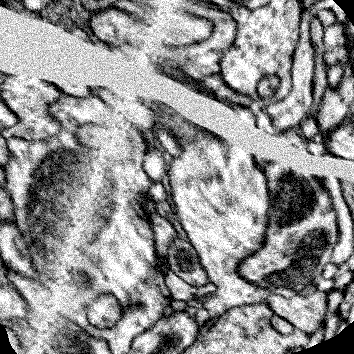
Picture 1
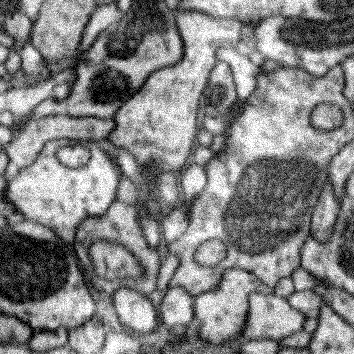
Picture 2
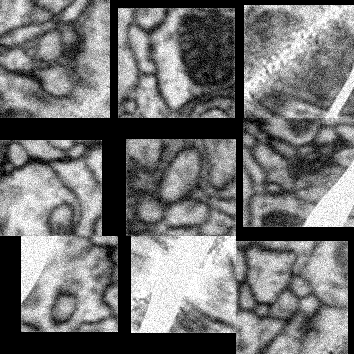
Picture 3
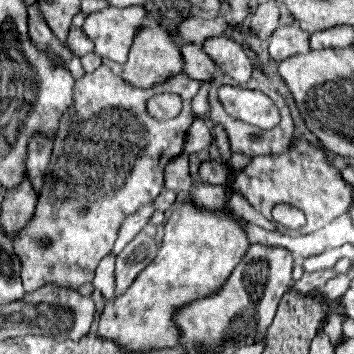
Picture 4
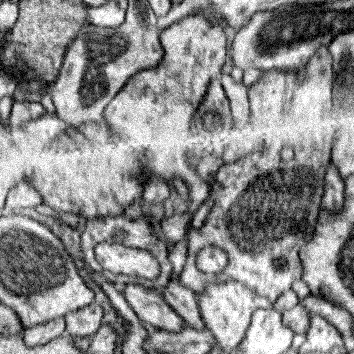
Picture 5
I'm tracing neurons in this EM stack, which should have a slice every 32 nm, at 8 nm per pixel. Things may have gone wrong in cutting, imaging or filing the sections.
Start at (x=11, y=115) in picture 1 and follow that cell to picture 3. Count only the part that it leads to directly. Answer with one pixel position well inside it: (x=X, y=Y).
(x=269, y=273)

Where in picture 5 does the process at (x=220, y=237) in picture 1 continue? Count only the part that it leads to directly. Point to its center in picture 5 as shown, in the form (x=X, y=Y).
(x=152, y=108)

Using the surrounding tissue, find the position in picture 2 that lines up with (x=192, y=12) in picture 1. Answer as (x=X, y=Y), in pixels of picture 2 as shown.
(x=93, y=267)

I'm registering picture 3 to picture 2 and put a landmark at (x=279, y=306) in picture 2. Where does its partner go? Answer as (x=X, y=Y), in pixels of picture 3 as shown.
(x=281, y=283)

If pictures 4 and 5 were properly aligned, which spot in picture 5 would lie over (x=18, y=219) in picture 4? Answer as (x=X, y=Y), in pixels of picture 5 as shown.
(x=348, y=146)

